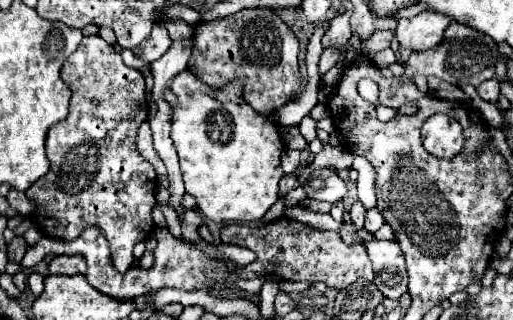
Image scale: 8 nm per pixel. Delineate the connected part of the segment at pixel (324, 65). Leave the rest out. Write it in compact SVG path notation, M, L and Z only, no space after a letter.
M332 47L324 49L319 60L319 76L324 76L331 67L335 66L339 59L340 51L338 49Z

